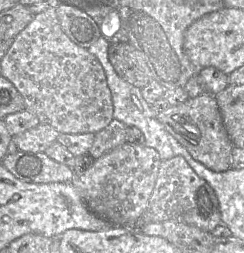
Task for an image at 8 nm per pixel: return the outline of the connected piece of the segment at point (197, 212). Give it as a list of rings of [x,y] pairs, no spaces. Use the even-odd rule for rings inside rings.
[[[177,155],[161,161],[154,190],[142,215],[142,224],[168,220],[193,225],[206,232],[222,223],[215,192],[183,157]]]

